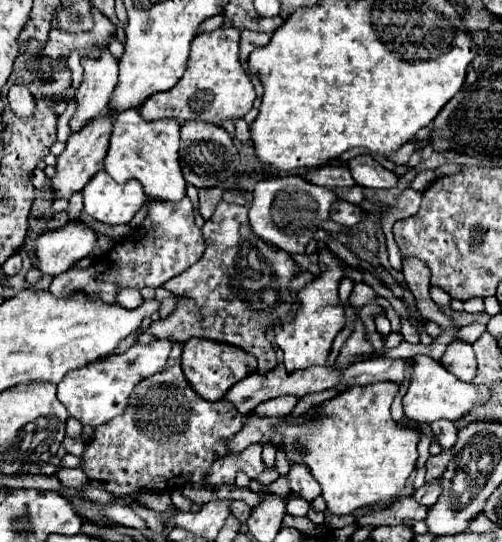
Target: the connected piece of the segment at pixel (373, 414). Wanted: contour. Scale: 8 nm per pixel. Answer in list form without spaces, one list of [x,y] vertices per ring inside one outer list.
[[[380,381],[372,385],[354,385],[348,387],[342,395],[332,397],[330,401],[322,401],[318,411],[304,413],[304,421],[284,421],[284,417],[262,417],[260,421],[254,421],[254,415],[250,421],[228,441],[230,453],[242,453],[248,445],[266,445],[272,443],[276,449],[284,447],[286,461],[288,465],[306,465],[312,473],[312,477],[320,483],[322,487],[322,499],[326,501],[326,511],[332,515],[348,515],[364,505],[372,503],[382,503],[388,501],[392,495],[396,495],[410,473],[416,467],[418,459],[418,433],[412,429],[406,429],[398,425],[390,417],[390,405],[398,393],[400,385],[394,381]]]

